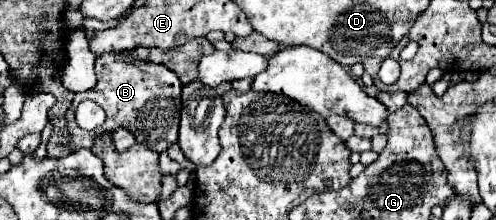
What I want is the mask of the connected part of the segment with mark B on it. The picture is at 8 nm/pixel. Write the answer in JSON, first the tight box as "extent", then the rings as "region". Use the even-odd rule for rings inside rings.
{"extent":[65,53,183,153],"region":[[[125,53],[101,55],[95,61],[95,71],[97,71],[97,87],[85,93],[77,93],[73,99],[73,107],[65,115],[67,127],[71,131],[71,149],[83,149],[83,147],[89,149],[93,147],[97,135],[105,131],[115,131],[119,127],[129,129],[137,137],[137,143],[143,145],[147,143],[147,147],[151,147],[157,153],[167,151],[169,145],[177,141],[183,83],[173,71],[155,63],[139,63]],[[85,99],[99,103],[99,107],[103,107],[107,113],[107,123],[103,123],[103,127],[97,131],[85,131],[75,123],[75,107]]]}

